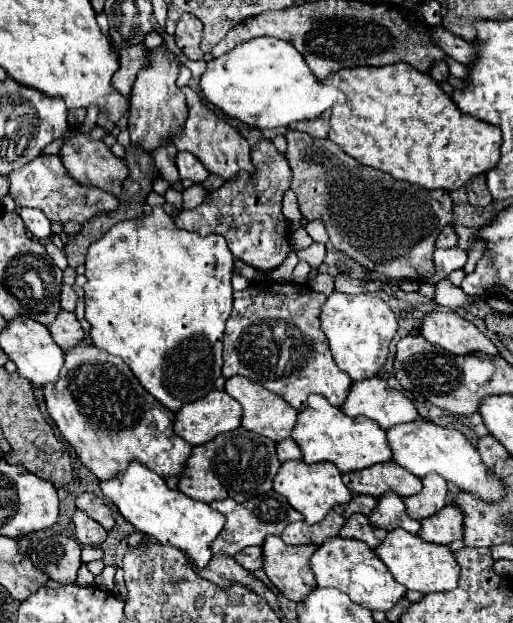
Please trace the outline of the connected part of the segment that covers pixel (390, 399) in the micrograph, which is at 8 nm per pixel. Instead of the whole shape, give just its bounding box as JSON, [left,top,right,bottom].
[342,376,418,430]

